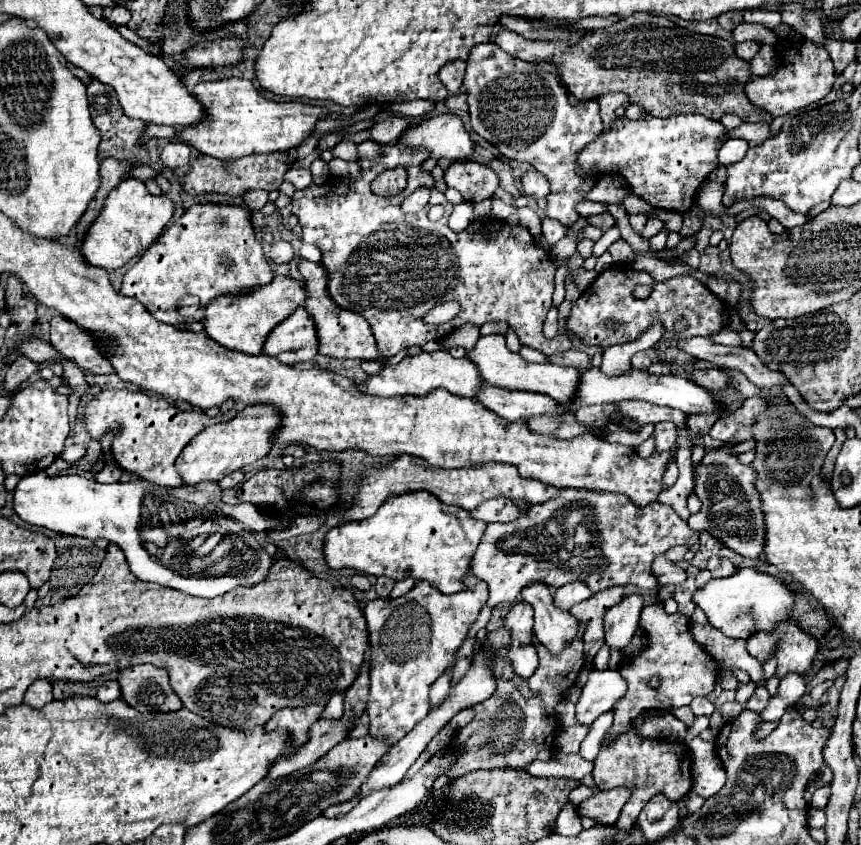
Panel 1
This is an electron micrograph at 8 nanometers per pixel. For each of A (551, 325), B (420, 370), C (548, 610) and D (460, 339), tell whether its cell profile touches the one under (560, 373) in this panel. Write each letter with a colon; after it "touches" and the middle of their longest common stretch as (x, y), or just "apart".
A: apart
B: touches (476, 366)
C: apart
D: touches (474, 345)

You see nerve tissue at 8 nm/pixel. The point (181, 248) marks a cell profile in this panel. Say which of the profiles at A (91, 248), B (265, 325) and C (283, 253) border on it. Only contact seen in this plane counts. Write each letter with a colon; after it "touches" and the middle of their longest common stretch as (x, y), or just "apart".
A: touches (154, 239)
B: touches (236, 292)
C: touches (268, 258)

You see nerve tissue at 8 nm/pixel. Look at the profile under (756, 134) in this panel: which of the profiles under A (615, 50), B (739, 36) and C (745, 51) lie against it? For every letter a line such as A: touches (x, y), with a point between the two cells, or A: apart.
A: touches (757, 122)
B: apart
C: apart

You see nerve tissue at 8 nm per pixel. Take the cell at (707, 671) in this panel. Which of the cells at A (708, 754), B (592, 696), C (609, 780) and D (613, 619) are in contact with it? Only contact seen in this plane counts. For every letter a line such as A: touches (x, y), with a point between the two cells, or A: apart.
A: apart
B: touches (626, 688)
C: touches (617, 735)
D: touches (639, 617)

